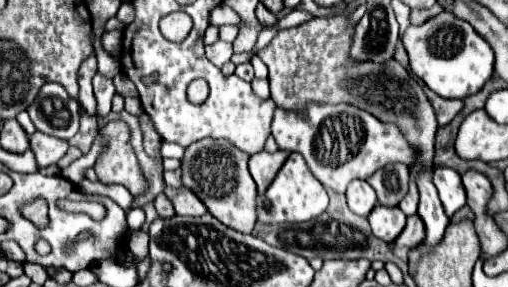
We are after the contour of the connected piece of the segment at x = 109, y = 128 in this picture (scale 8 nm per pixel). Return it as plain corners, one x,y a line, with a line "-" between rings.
113,120
101,128
107,140
107,152
99,156
95,174
103,184
123,184
131,194
141,194
147,182
139,170
137,158
129,144
129,128
123,120

